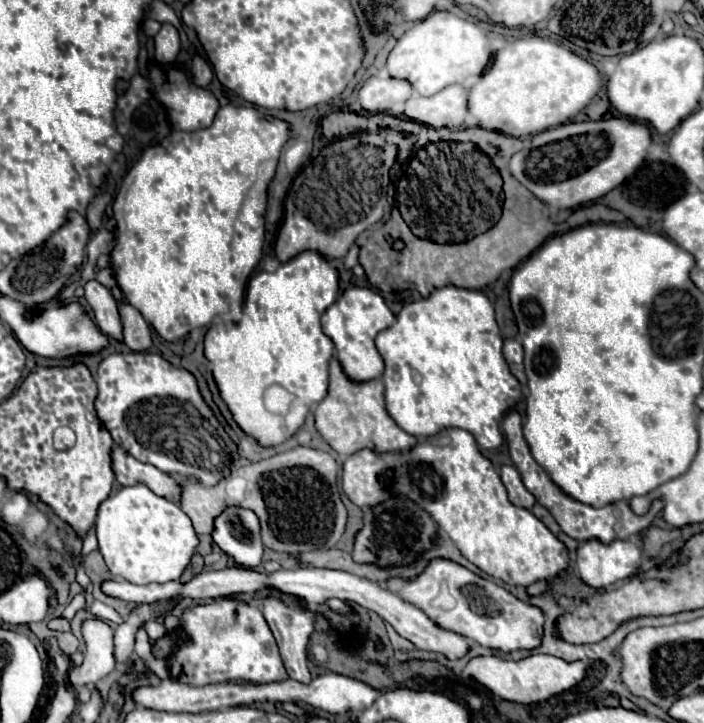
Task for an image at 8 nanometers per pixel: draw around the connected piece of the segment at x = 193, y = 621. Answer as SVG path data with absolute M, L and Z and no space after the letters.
M221 597L219 603L193 605L183 611L187 637L177 641L177 649L169 657L171 679L187 685L207 685L217 681L271 683L271 681L287 679L279 649L267 627L259 629L259 633L251 637L249 635L237 637L235 633L233 635L227 633L227 621L225 623L217 621L217 615L227 615L227 599L237 599L237 597Z

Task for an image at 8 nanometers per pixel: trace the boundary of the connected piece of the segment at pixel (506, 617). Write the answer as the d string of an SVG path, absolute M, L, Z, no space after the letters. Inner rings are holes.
M435 559L421 577L415 581L399 581L391 579L387 583L387 589L399 593L405 601L413 603L415 607L423 609L437 625L443 629L463 633L465 637L491 647L491 649L501 649L501 651L515 651L515 649L533 649L539 645L541 635L543 635L543 613L537 607L531 607L519 599L515 599L511 593L507 593L503 587L485 581L477 575L473 575L469 569L447 561L447 559ZM443 583L449 587L449 595L455 599L453 607L443 609L435 607L433 601L441 593ZM475 609L485 609L485 613L479 613Z

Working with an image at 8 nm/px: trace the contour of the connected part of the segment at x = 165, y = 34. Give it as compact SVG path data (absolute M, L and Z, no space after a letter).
M163 23L161 31L155 35L155 57L159 63L169 65L179 55L179 31L171 23Z

